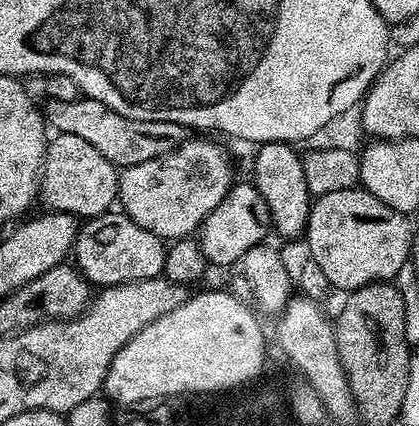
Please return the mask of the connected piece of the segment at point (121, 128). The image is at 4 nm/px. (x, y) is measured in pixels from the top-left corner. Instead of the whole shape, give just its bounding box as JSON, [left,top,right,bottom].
[44,97,188,168]

